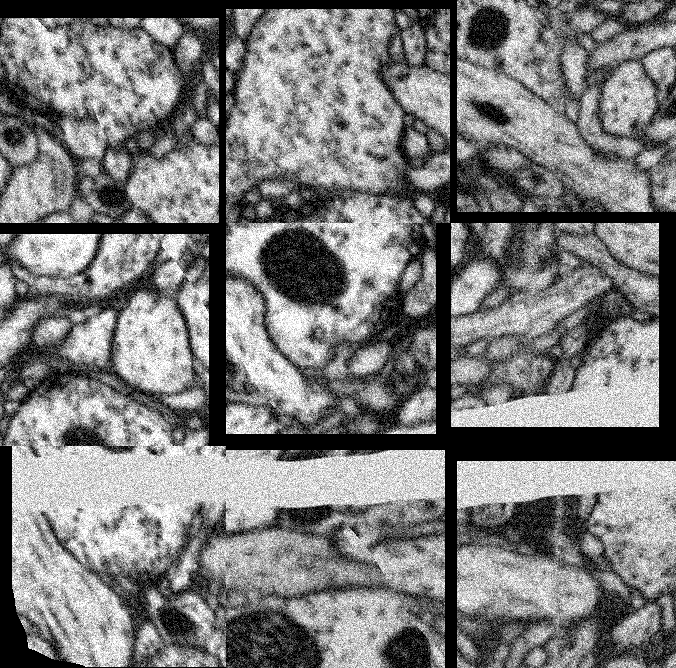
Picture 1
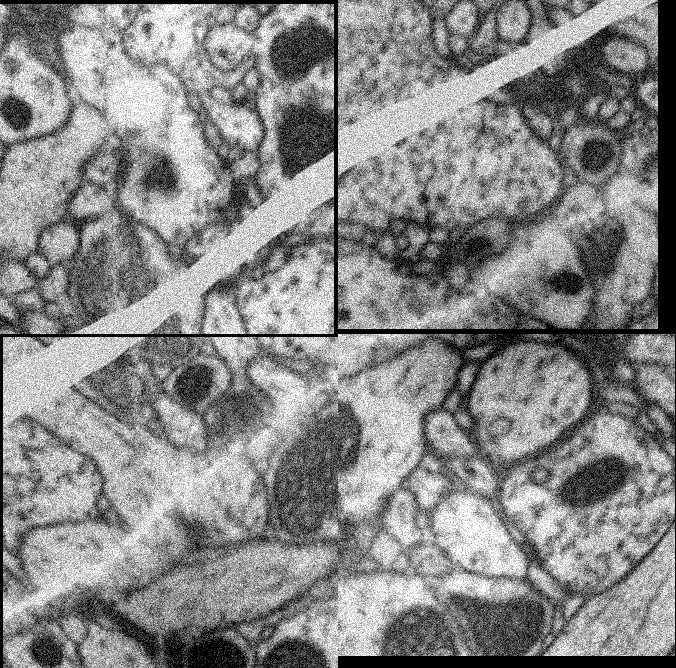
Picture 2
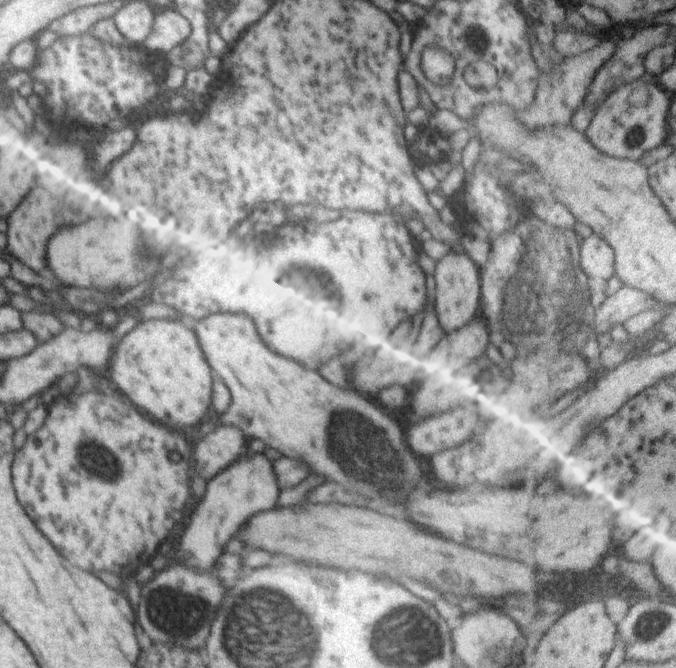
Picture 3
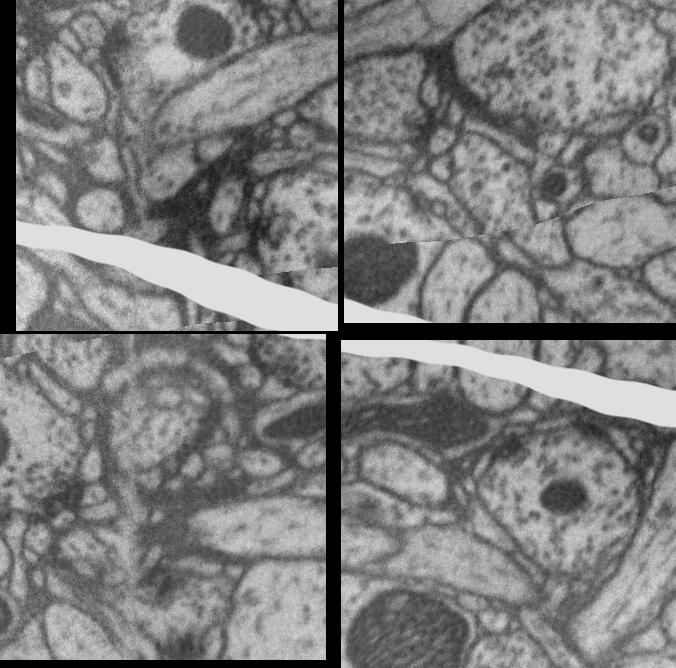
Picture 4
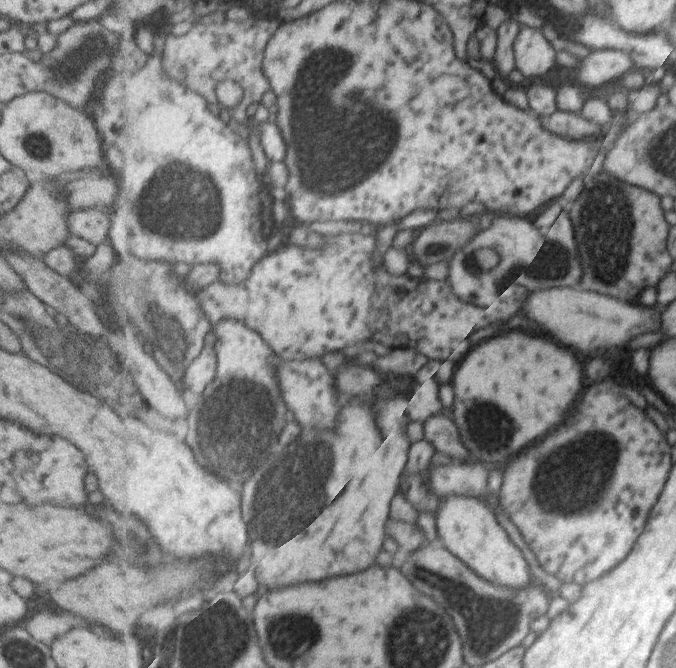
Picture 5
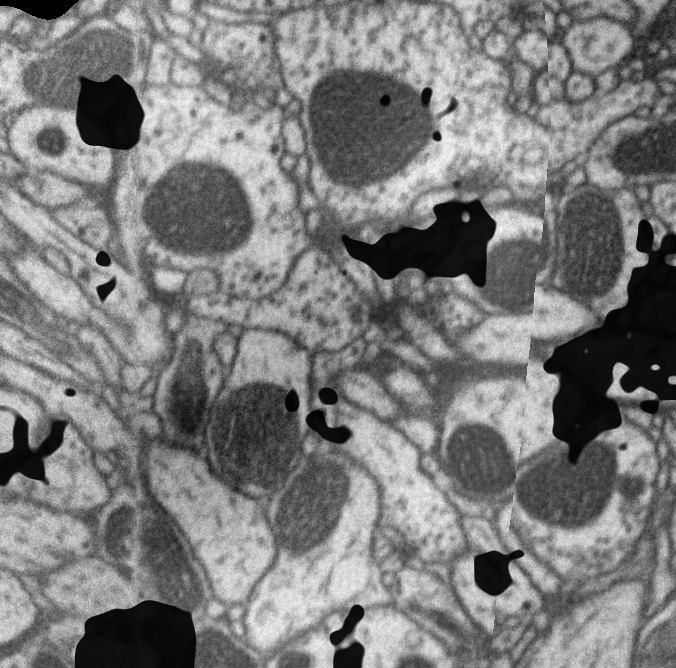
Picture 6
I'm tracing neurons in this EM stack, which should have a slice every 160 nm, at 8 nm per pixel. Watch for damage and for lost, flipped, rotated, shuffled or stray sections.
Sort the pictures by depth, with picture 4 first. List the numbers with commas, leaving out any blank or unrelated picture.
4, 1, 3, 2, 5, 6

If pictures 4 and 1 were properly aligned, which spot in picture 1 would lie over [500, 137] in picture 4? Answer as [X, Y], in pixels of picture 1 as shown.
[174, 170]

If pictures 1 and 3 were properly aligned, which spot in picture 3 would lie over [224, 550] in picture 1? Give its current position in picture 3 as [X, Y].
[211, 531]

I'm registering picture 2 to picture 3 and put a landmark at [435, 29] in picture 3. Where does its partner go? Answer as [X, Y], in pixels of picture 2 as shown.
[223, 11]

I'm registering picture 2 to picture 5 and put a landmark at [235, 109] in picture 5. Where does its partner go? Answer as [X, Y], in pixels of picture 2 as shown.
[220, 86]

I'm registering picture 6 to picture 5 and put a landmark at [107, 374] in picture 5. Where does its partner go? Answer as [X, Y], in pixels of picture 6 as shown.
[118, 376]

